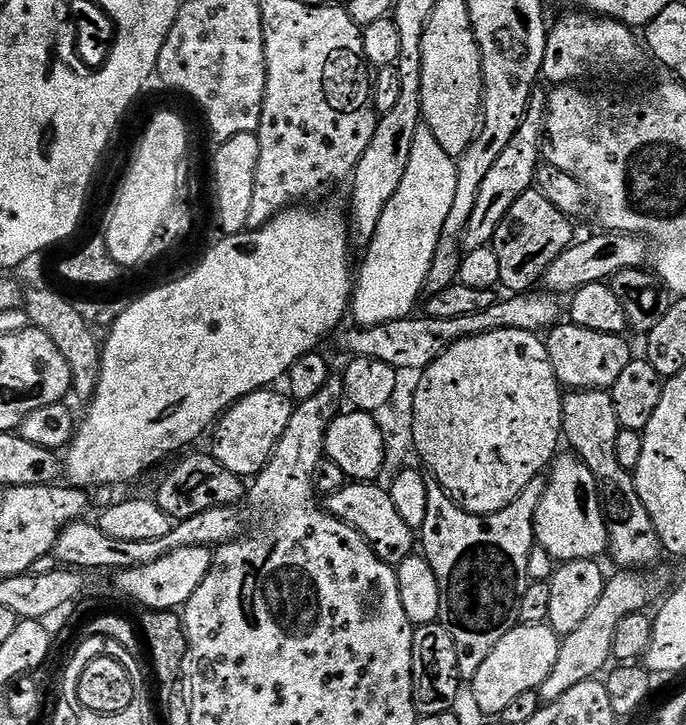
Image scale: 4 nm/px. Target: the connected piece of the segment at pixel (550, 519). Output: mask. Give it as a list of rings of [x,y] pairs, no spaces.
[[[561,455],[551,465],[553,480],[549,482],[548,489],[540,492],[536,513],[532,515],[532,535],[538,547],[546,550],[553,561],[596,560],[603,552],[605,555],[609,551],[608,522],[604,518],[600,486],[583,460],[567,455]]]

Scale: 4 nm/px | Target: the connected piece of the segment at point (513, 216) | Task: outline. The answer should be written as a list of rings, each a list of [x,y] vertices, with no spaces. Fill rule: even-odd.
[[[529,190],[522,193],[508,212],[508,217],[497,225],[496,232],[490,241],[490,247],[498,258],[498,270],[500,271],[499,283],[501,285],[505,284],[509,288],[508,292],[512,294],[535,289],[539,285],[536,283],[542,280],[548,269],[552,267],[553,260],[574,244],[572,225],[574,225],[573,221],[561,213],[552,204],[552,201],[544,196],[542,191]]]

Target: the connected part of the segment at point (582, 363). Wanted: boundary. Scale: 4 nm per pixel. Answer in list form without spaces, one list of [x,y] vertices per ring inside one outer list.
[[[560,322],[554,328],[556,364],[560,364],[563,387],[568,390],[610,390],[618,374],[634,359],[634,352],[615,332],[595,332],[571,322]]]

